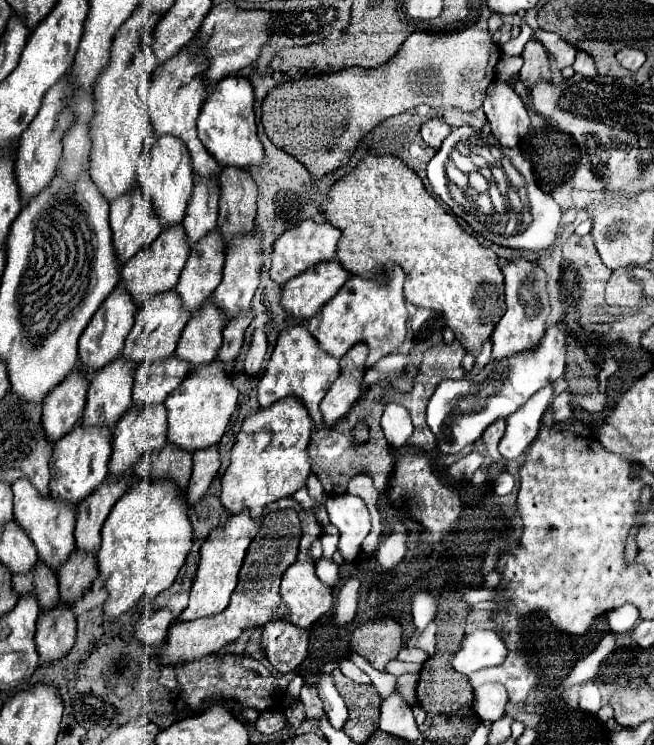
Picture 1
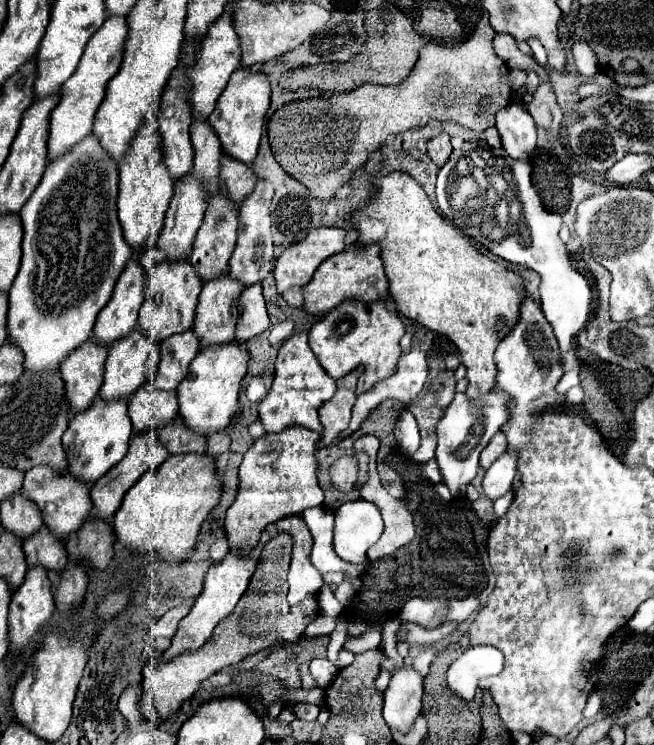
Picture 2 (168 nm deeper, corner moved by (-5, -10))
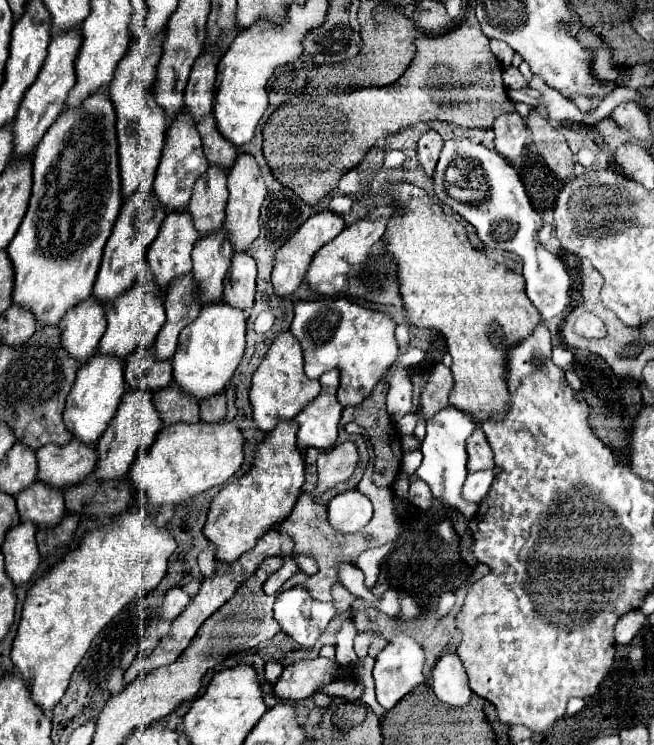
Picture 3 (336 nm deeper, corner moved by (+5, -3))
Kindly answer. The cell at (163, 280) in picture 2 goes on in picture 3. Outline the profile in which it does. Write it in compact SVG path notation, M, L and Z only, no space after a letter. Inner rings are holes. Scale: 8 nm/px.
M180 210L180 212L168 212L162 226L160 226L160 232L154 240L154 244L150 246L148 254L146 254L146 262L148 262L148 268L150 272L156 276L156 282L162 286L162 288L168 288L172 278L180 276L180 274L188 274L192 272L192 248L198 240L198 230L194 228L194 222L190 218L190 212L188 210Z

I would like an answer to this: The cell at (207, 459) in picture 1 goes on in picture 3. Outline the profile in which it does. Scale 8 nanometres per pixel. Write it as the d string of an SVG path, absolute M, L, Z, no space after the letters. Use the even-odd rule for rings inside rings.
M224 392L202 400L202 404L200 404L200 420L202 422L220 422L224 416L226 416Z

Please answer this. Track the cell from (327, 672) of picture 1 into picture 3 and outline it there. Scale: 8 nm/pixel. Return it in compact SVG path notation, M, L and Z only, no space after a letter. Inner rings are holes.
M304 586L280 592L274 602L274 618L282 630L304 648L314 646L316 638L324 632L334 614L334 602L314 600Z

